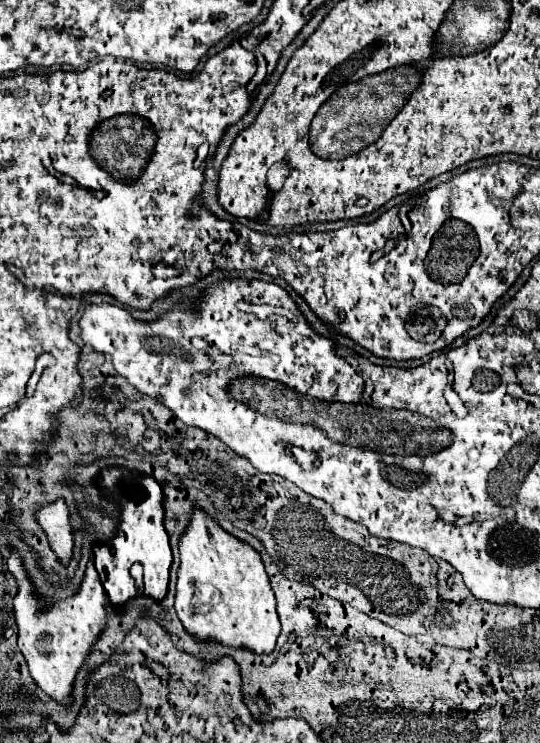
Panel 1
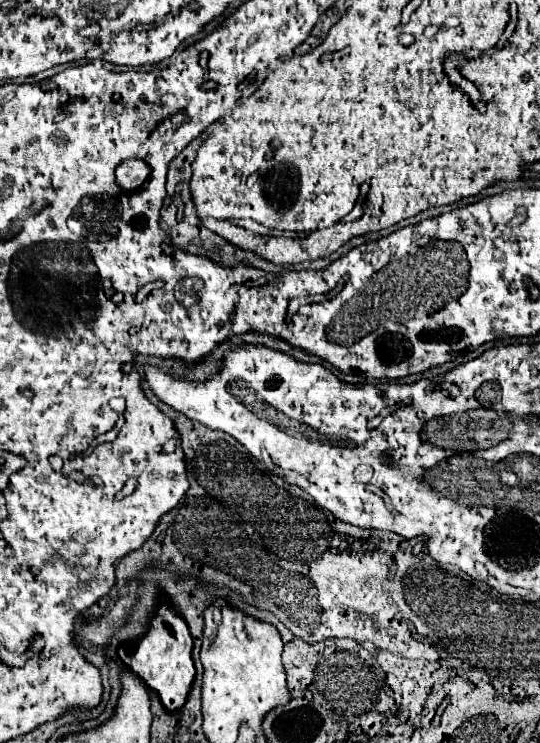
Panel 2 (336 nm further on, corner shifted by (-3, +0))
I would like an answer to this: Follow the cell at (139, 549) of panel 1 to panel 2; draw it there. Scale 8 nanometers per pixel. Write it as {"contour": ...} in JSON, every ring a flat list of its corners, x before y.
{"contour":[[163,600,155,612,155,618,151,620,147,634,137,644,127,648,127,656,121,656,119,650,119,658,127,666,127,670,135,672,135,676,143,680,145,686,159,696,165,710,175,712,181,710,181,706,187,702,191,684,195,680,191,648,193,648,193,640,185,620,175,612,175,608,167,600]]}

